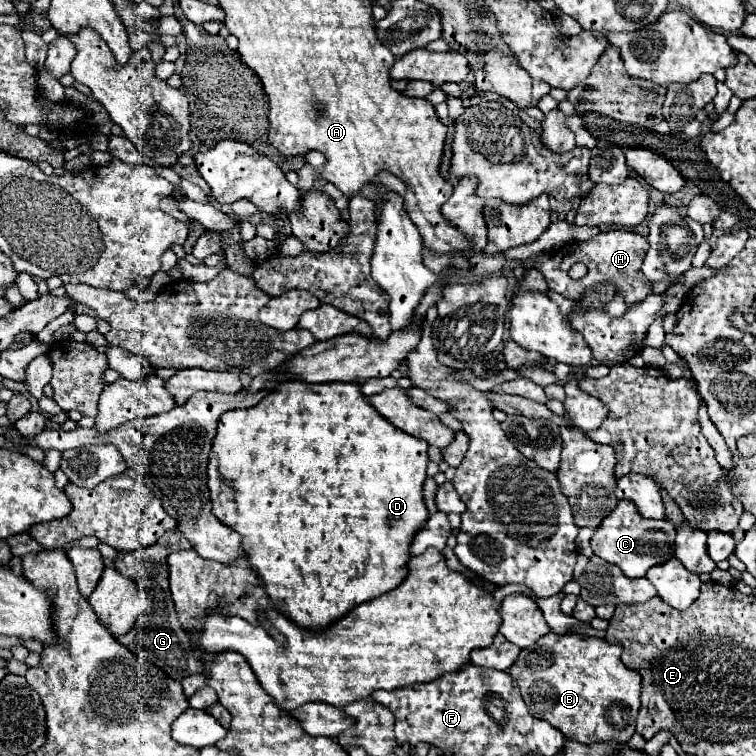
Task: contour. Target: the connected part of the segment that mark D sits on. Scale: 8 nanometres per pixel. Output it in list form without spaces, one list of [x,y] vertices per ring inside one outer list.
[[[285,381],[279,389],[271,391],[259,405],[253,409],[237,409],[227,411],[219,419],[217,437],[213,441],[213,449],[209,455],[209,491],[213,513],[233,531],[243,537],[243,547],[249,553],[251,567],[257,569],[259,577],[263,579],[263,587],[277,611],[289,617],[295,625],[301,625],[309,631],[321,631],[339,621],[347,611],[353,607],[375,599],[391,589],[395,589],[407,577],[407,563],[411,559],[409,547],[419,529],[423,529],[425,521],[429,519],[425,501],[423,501],[423,483],[427,479],[427,445],[425,441],[417,441],[417,437],[407,437],[407,433],[397,431],[389,421],[381,419],[381,415],[369,405],[369,399],[361,395],[359,385],[355,383],[321,383],[309,385],[303,381]]]

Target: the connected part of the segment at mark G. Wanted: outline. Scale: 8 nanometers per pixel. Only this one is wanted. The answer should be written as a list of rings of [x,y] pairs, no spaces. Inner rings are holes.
[[[173,541],[173,543],[155,543],[151,547],[139,549],[135,553],[119,553],[117,555],[115,569],[121,575],[133,579],[137,583],[137,587],[151,601],[149,613],[143,613],[137,619],[135,627],[129,633],[117,637],[117,641],[121,645],[129,647],[137,657],[143,657],[143,659],[151,661],[165,675],[169,675],[169,677],[173,677],[177,681],[183,681],[189,675],[201,673],[203,665],[201,665],[201,659],[197,657],[199,653],[195,653],[191,649],[189,635],[179,625],[179,619],[177,619],[175,607],[173,607],[173,599],[171,599],[171,593],[169,593],[169,565],[167,565],[167,557],[169,557],[169,553],[173,553],[177,549],[179,549],[179,545],[177,545],[177,541]]]

